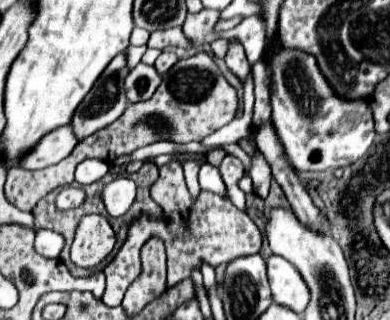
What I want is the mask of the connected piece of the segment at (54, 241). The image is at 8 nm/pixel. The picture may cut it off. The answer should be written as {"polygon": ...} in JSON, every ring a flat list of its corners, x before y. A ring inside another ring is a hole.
{"polygon":[[37,231,37,237,35,237,35,251,39,251,43,257,49,257,49,259,57,259,61,249,65,245,65,239,63,235,55,233,55,231]]}

